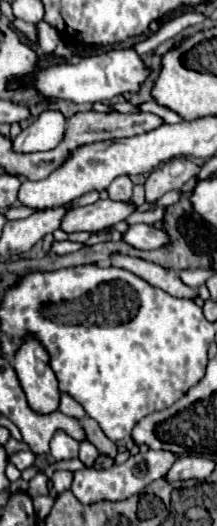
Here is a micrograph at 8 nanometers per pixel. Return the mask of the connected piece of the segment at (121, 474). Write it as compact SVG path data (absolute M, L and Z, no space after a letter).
M148 450L146 454L136 454L130 456L124 464L120 466L110 466L104 470L96 470L96 468L84 468L74 472L74 482L72 482L72 494L82 502L82 504L96 504L102 500L126 500L134 494L138 494L144 486L148 486L150 482L158 480L164 476L164 472L168 472L168 468L174 464L176 456L172 456L172 452L164 452L164 450Z

